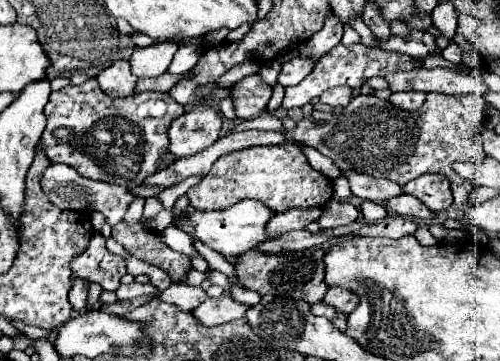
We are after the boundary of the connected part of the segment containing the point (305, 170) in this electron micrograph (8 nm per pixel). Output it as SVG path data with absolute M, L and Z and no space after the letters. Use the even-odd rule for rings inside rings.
M282 143L274 147L250 147L222 155L212 165L210 173L198 185L188 189L186 195L190 205L198 211L228 209L242 199L258 199L276 213L284 213L296 207L322 207L332 197L332 181L310 167L300 145Z

